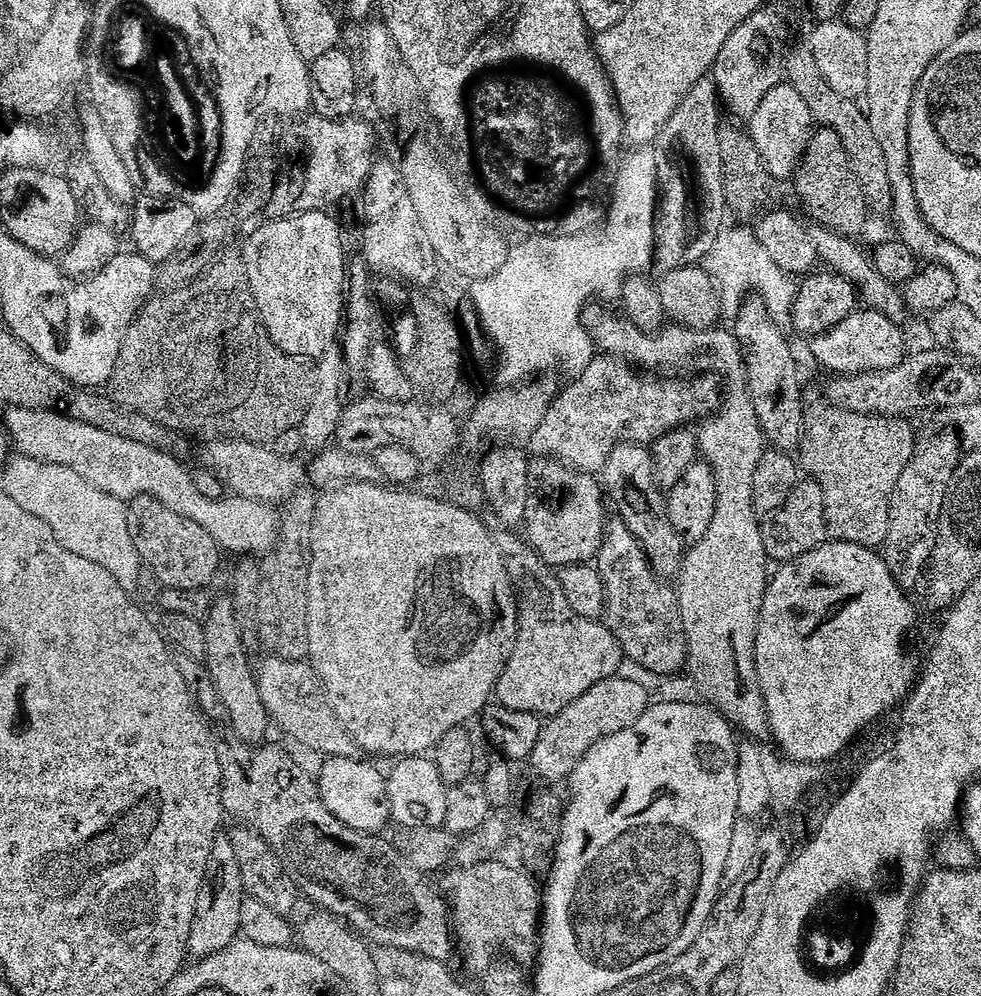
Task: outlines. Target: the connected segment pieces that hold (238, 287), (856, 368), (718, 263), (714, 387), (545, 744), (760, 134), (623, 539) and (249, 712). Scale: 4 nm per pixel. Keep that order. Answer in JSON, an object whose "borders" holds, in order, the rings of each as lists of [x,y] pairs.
{"borders":[[[[225,255],[216,261],[203,276],[198,277],[192,284],[184,288],[165,291],[161,300],[145,304],[143,312],[136,317],[126,334],[126,342],[122,342],[122,350],[118,354],[118,362],[114,366],[114,374],[108,379],[106,385],[107,395],[122,406],[134,410],[138,414],[146,414],[146,418],[154,418],[162,426],[171,428],[174,432],[187,434],[187,432],[212,432],[213,437],[230,440],[249,440],[255,444],[271,445],[286,430],[299,428],[304,423],[304,415],[316,392],[314,383],[314,368],[311,363],[295,356],[287,356],[279,346],[272,341],[260,316],[258,302],[252,293],[250,278],[248,277],[247,263],[239,255]]],[[[857,310],[850,318],[846,318],[846,322],[834,326],[811,341],[812,359],[816,364],[829,368],[829,373],[832,374],[850,376],[860,372],[888,371],[899,366],[906,357],[900,327],[897,321],[886,318],[881,312]]],[[[740,227],[744,228],[724,229],[704,261],[704,267],[712,276],[720,292],[724,313],[727,317],[734,318],[740,313],[744,301],[751,294],[759,294],[781,332],[791,333],[793,331],[792,310],[797,298],[799,279],[771,261],[770,254],[763,249],[749,227]]],[[[603,354],[597,355],[590,362],[590,366],[586,366],[586,370],[582,370],[575,377],[576,380],[573,384],[568,384],[565,388],[561,387],[557,391],[556,396],[552,400],[552,405],[550,410],[546,412],[546,418],[542,418],[542,426],[538,426],[538,430],[534,430],[532,439],[530,441],[530,448],[533,453],[537,452],[537,457],[540,458],[551,458],[554,460],[559,460],[561,464],[567,464],[568,467],[576,469],[577,472],[586,472],[589,474],[600,474],[603,473],[606,462],[610,458],[612,451],[622,444],[643,444],[645,446],[651,445],[653,442],[658,441],[666,435],[667,432],[677,431],[681,426],[688,426],[691,420],[696,420],[695,422],[703,421],[705,418],[711,418],[720,411],[722,407],[722,384],[715,375],[712,374],[696,374],[691,378],[684,378],[680,380],[655,380],[655,375],[648,374],[645,380],[639,380],[632,372],[633,369],[629,367],[625,361],[614,357],[606,356]]],[[[624,674],[598,682],[598,686],[586,690],[582,698],[570,702],[566,710],[562,710],[544,724],[542,734],[538,738],[538,746],[534,746],[530,767],[544,780],[567,781],[578,762],[582,762],[584,755],[599,740],[634,726],[634,722],[638,722],[638,718],[646,714],[648,707],[650,699],[648,700],[646,685],[639,684],[636,680],[627,680]]],[[[785,82],[762,98],[762,106],[758,106],[752,115],[750,131],[762,158],[766,158],[766,166],[770,166],[772,177],[778,182],[791,181],[812,140],[814,121],[806,102],[802,102],[802,94],[798,94],[798,90]]],[[[618,518],[607,521],[600,555],[596,557],[594,564],[600,569],[600,577],[608,599],[606,623],[608,629],[614,634],[614,638],[618,638],[625,657],[656,676],[676,676],[680,671],[683,673],[688,666],[688,639],[682,622],[677,589],[673,585],[671,588],[668,585],[671,583],[655,572],[638,538],[634,538],[634,534],[630,534],[630,530]]],[[[217,599],[212,606],[212,613],[203,621],[206,630],[207,665],[210,678],[218,690],[218,698],[228,711],[228,723],[231,731],[239,736],[245,744],[260,746],[268,736],[270,717],[262,702],[262,694],[258,690],[258,672],[248,665],[248,648],[244,645],[245,629],[239,616],[236,615],[236,605],[231,599]]]]}

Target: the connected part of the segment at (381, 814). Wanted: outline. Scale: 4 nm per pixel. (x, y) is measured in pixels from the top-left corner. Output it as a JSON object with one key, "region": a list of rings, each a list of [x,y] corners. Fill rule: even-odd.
{"region":[[[329,759],[328,764],[318,772],[320,796],[324,805],[346,826],[359,832],[383,833],[392,820],[392,803],[388,800],[388,782],[385,773],[380,773],[372,764],[363,764],[363,759]]]}

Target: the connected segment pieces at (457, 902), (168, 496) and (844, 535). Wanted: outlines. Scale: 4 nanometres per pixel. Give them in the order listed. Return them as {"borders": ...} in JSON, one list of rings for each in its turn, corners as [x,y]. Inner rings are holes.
{"borders":[[[[489,858],[487,860],[481,860],[479,864],[469,867],[467,870],[460,870],[456,877],[452,880],[452,896],[450,895],[450,915],[454,921],[454,930],[458,935],[464,946],[464,960],[468,963],[468,968],[472,972],[481,972],[481,974],[487,974],[494,965],[501,959],[500,956],[504,951],[508,951],[513,961],[519,964],[521,968],[528,970],[537,963],[540,951],[541,951],[541,937],[542,937],[542,888],[541,885],[536,885],[530,877],[524,872],[519,872],[516,868],[511,868],[508,864],[503,864],[502,861],[496,860],[500,858]]],[[[12,407],[5,411],[2,423],[8,430],[13,449],[22,456],[46,464],[62,465],[81,474],[91,485],[125,502],[134,497],[153,496],[176,514],[198,522],[215,538],[223,551],[238,556],[263,556],[279,541],[280,518],[275,507],[256,499],[229,495],[212,500],[196,484],[185,466],[171,453],[115,437],[98,427],[70,419],[52,411]]],[[[817,398],[805,407],[804,440],[798,449],[798,460],[803,471],[822,486],[822,494],[826,498],[826,526],[833,541],[873,550],[883,549],[890,530],[890,502],[894,486],[898,486],[902,470],[906,470],[918,447],[916,432],[906,421],[904,418],[852,413],[823,398]]]]}

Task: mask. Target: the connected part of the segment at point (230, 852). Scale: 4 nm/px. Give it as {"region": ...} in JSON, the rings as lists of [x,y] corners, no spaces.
{"region":[[[228,834],[217,835],[204,875],[204,885],[198,898],[194,926],[188,943],[188,951],[197,961],[205,960],[206,957],[218,954],[236,943],[242,932],[242,910],[245,903],[244,879],[238,866],[238,854],[232,845],[232,837]]]}

